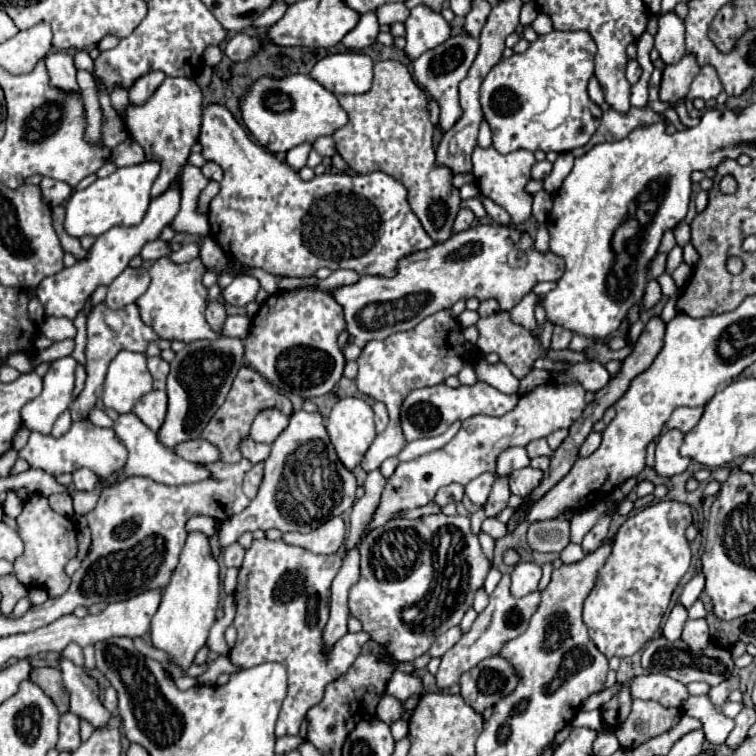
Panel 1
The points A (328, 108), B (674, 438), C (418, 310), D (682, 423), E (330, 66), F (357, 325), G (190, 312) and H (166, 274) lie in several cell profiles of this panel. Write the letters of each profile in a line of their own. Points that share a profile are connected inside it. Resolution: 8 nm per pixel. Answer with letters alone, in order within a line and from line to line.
A
B
C F
D
E
G H

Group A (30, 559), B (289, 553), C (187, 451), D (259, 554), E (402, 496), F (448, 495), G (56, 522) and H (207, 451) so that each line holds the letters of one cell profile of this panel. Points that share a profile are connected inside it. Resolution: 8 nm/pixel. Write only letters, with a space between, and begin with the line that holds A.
A G
B D
C H
E
F

